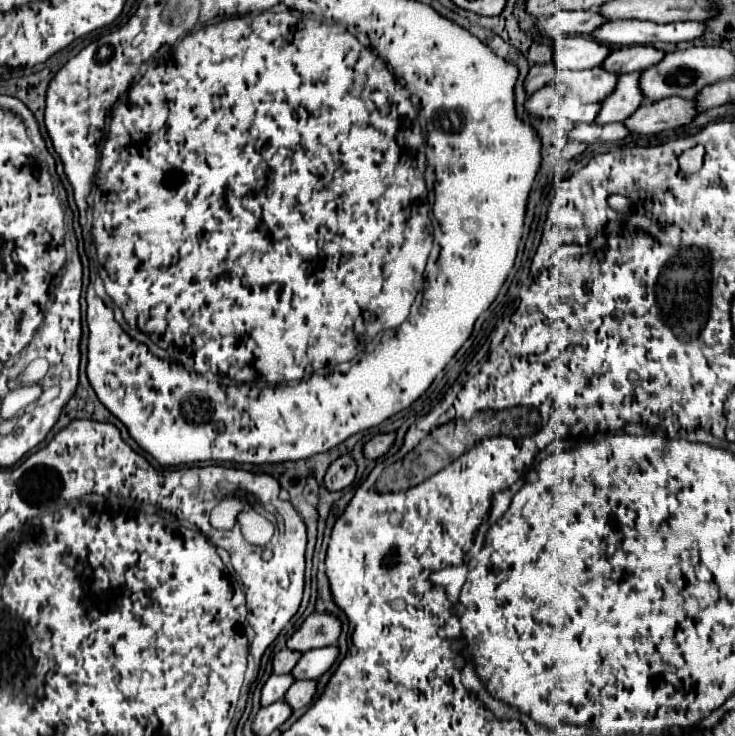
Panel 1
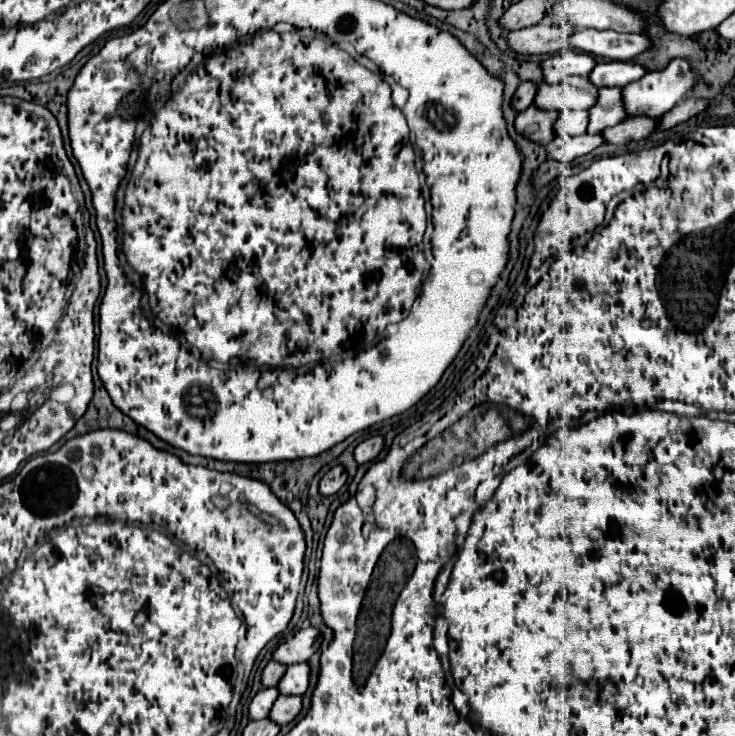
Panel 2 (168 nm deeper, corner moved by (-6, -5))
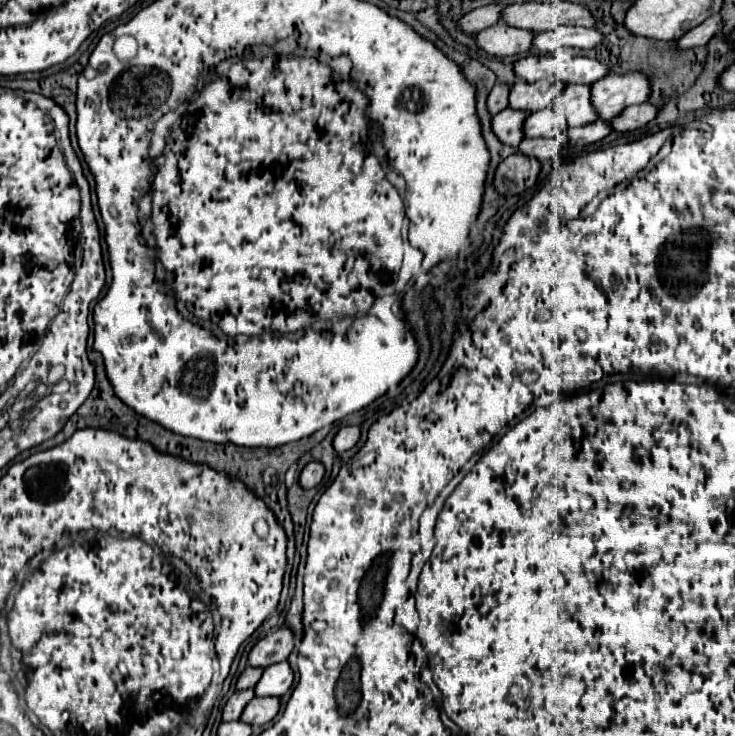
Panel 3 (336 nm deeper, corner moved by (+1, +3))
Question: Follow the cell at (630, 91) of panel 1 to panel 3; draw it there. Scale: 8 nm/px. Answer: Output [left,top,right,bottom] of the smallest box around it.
[557,85,599,127]

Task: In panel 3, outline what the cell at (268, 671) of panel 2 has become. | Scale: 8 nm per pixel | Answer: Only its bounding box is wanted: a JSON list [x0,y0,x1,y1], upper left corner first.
[237,667,263,689]

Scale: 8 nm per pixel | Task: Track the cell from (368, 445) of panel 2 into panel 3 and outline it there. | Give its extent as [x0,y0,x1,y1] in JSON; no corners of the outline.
[333,427,361,453]

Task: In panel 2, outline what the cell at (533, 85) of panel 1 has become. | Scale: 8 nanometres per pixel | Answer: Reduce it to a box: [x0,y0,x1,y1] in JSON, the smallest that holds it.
[512,81,536,113]

